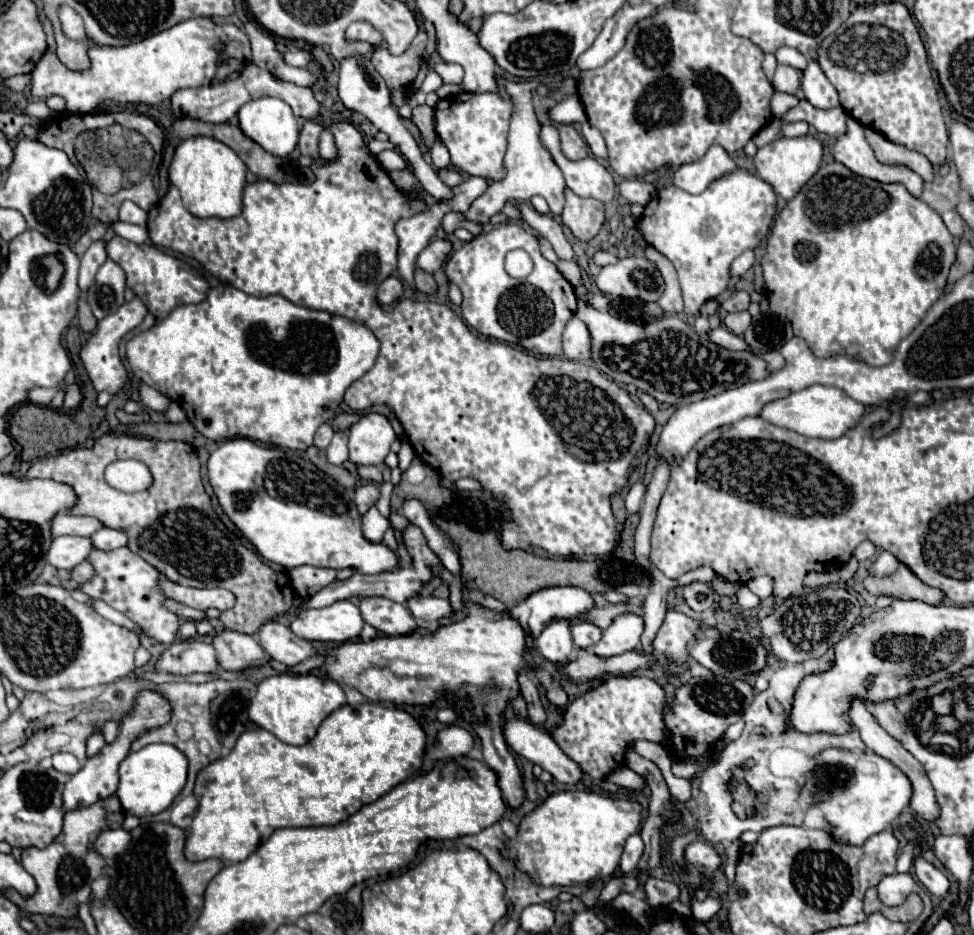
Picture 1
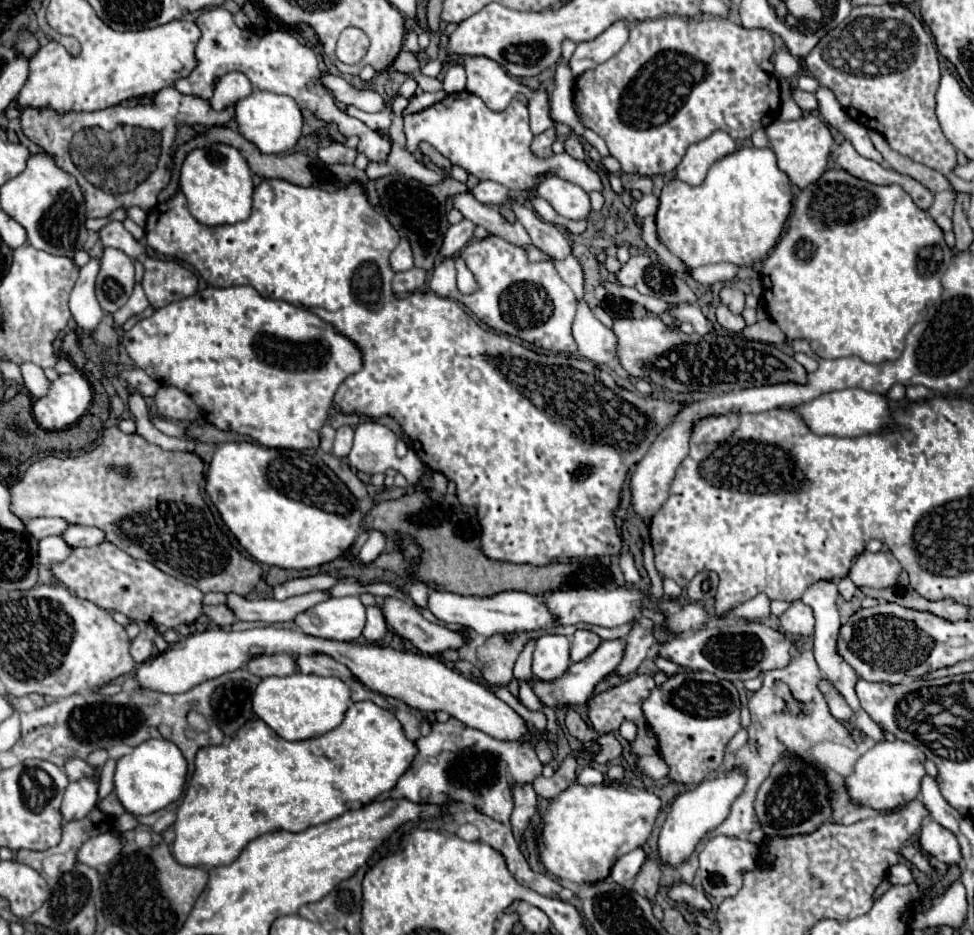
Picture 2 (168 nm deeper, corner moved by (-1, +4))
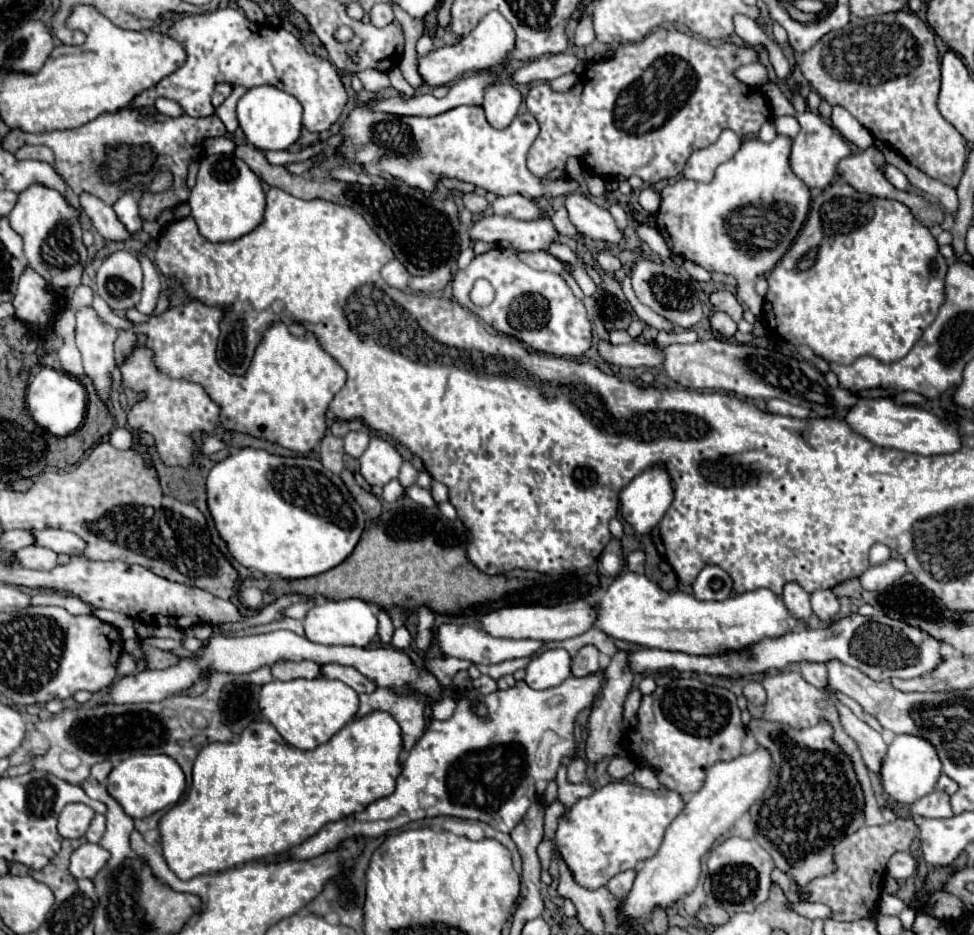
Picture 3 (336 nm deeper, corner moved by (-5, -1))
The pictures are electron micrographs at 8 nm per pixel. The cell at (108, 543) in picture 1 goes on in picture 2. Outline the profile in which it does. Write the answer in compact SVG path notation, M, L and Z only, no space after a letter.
M68 526L66 532L62 532L62 538L66 540L70 548L78 548L78 546L104 542L104 532L100 532L98 528L88 528L88 526Z

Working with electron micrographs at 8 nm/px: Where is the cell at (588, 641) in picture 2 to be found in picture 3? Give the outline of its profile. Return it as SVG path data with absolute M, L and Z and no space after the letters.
M584 645L578 649L578 653L572 657L572 675L584 677L590 673L596 673L600 669L598 665L600 651L594 645Z

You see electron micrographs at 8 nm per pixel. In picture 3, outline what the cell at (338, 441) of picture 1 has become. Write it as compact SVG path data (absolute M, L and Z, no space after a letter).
M350 431L350 433L344 437L344 451L346 451L350 457L358 459L358 457L364 453L368 441L370 441L370 435L368 435L368 433Z

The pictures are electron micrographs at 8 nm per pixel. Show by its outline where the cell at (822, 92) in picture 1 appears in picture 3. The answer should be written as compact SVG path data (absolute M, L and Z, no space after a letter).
M882 165L880 169L882 169L882 173L886 175L886 179L888 179L894 187L898 187L898 189L906 189L906 191L912 191L910 183L906 181L906 177L904 177L904 173L902 173L900 169L896 169L896 167L892 167L892 165Z

